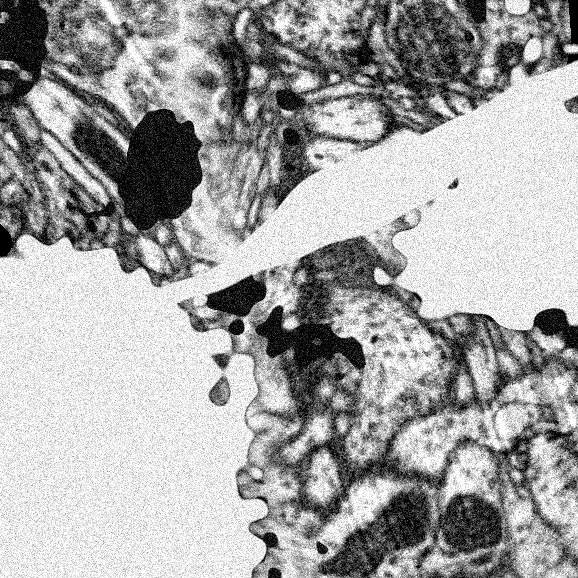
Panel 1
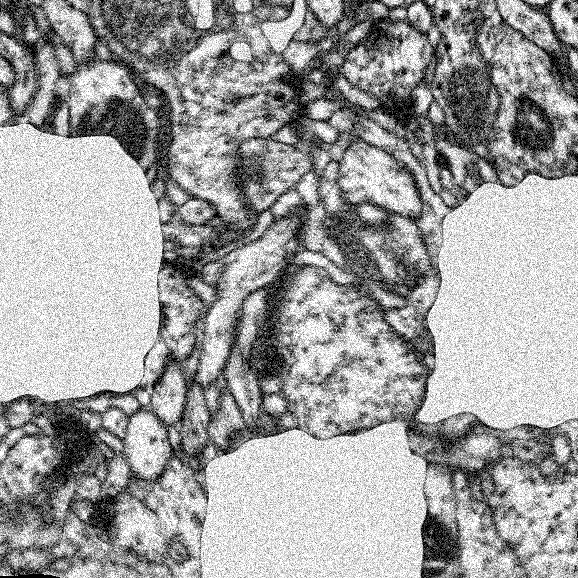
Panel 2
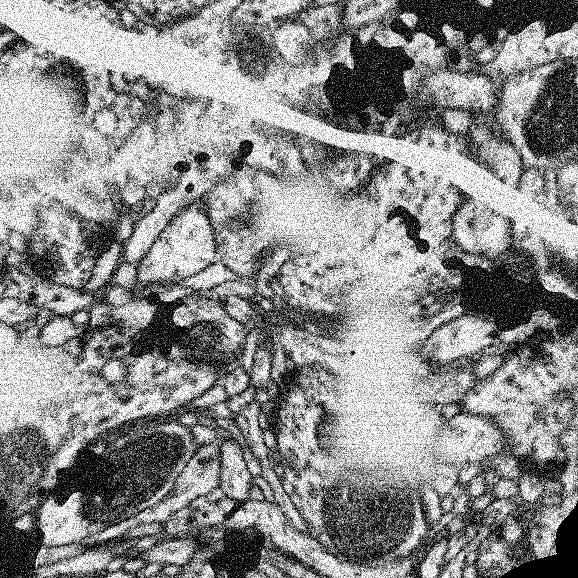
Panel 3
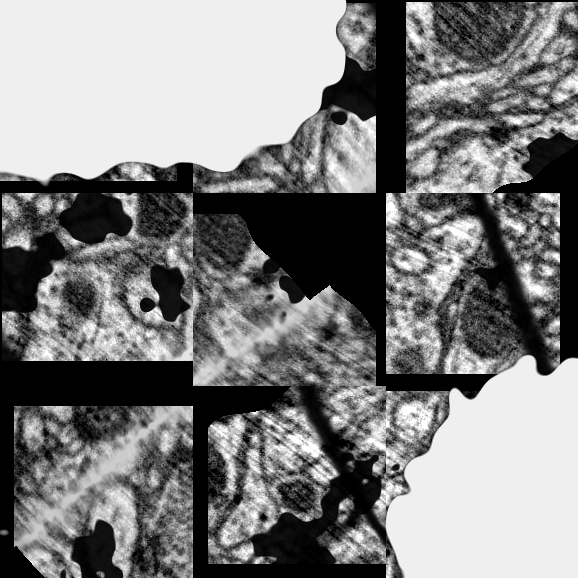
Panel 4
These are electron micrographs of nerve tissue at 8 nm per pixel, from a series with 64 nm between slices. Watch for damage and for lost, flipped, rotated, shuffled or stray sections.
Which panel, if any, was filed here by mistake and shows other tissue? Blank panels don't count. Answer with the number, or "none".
none

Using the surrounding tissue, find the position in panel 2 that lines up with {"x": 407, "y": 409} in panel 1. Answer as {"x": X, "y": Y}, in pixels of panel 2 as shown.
{"x": 362, "y": 419}

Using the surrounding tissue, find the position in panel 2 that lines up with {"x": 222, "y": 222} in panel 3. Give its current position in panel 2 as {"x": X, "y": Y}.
{"x": 389, "y": 220}

